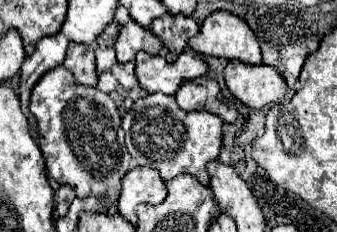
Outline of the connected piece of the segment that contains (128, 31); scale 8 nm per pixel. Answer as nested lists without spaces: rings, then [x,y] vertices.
[[[129,20],[121,30],[115,40],[115,52],[119,62],[131,62],[135,60],[137,52],[147,52],[147,54],[159,54],[163,48],[161,40],[151,32]]]

